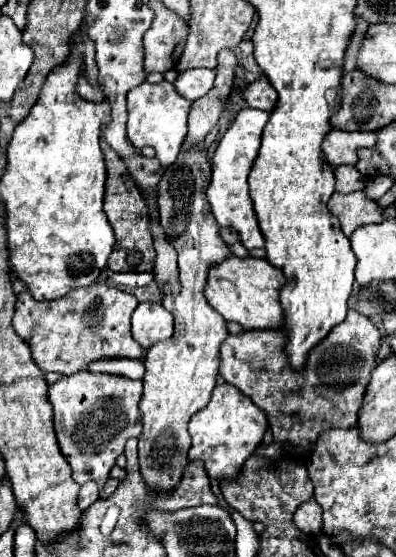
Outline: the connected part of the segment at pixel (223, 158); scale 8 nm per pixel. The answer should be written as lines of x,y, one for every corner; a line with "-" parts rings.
249,106
239,110
239,114
235,116
235,122
225,132
225,136
221,138
221,142
211,158
213,176
211,176
211,184
207,188
207,200
211,202
211,210
213,210
219,226
229,226
229,228
237,230
241,236
241,244
247,250
265,246
265,238
259,230
259,224
255,218
255,208
253,208
253,202
249,196
247,176
249,176
249,168
257,156
257,150
261,146
261,132
263,132
263,126
267,124
267,120
269,120
269,112
265,112
265,110
255,110

